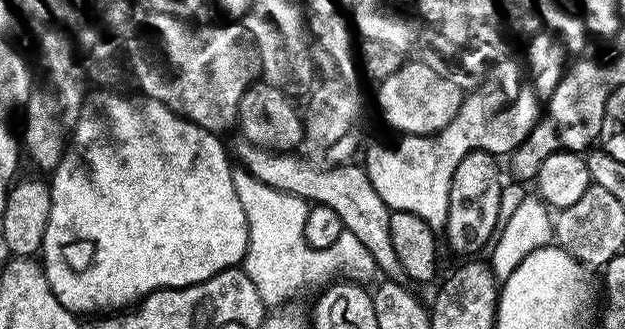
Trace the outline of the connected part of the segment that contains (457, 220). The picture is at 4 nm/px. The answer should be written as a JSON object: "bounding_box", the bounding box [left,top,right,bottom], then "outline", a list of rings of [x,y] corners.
{"bounding_box":[442,150,502,256],"outline":[[[475,150],[470,152],[463,160],[462,164],[458,164],[458,168],[454,168],[454,176],[450,184],[450,204],[446,212],[446,224],[442,231],[442,238],[448,241],[448,246],[456,254],[464,254],[460,256],[476,256],[480,249],[487,247],[493,241],[494,235],[497,233],[498,227],[502,222],[502,210],[500,214],[500,170],[502,174],[502,166],[498,163],[497,155],[487,154],[484,150]]]}

